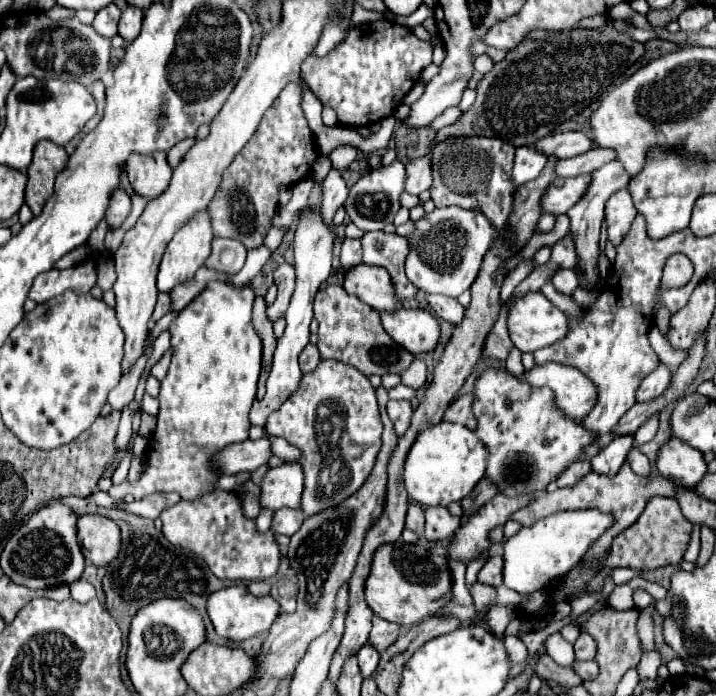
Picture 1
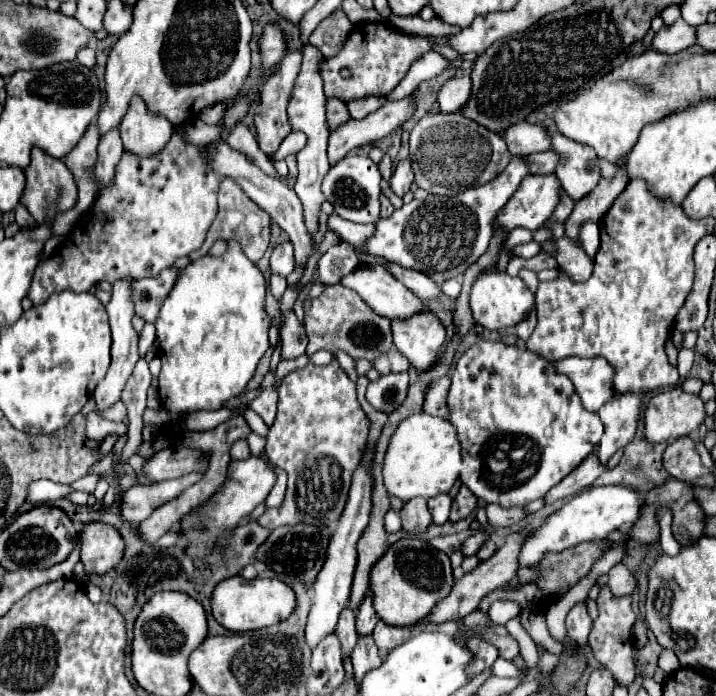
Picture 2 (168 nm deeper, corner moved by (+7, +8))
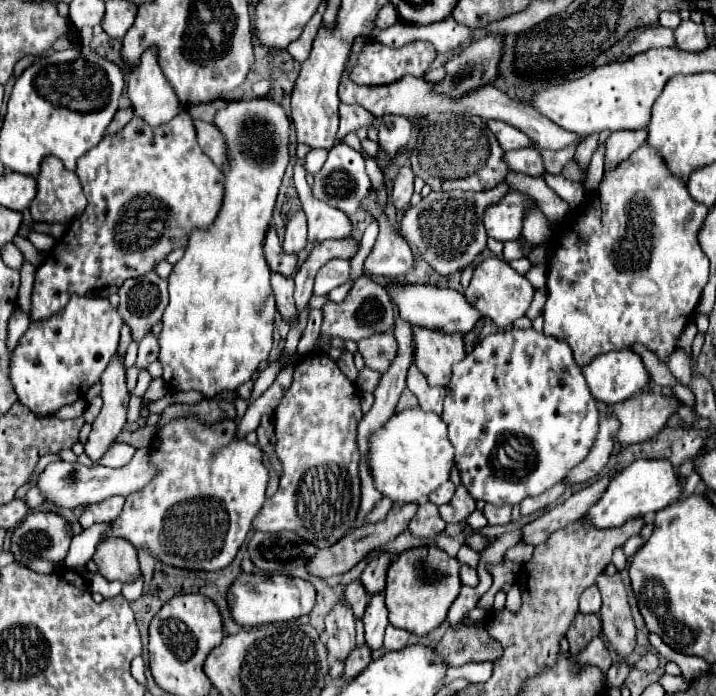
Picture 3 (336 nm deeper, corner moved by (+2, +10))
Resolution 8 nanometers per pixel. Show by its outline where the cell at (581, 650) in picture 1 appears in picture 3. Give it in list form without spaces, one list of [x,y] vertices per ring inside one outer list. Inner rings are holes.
[[[591,585],[579,597],[579,611],[581,613],[597,613],[599,609],[601,609],[601,595],[599,595],[597,585]]]

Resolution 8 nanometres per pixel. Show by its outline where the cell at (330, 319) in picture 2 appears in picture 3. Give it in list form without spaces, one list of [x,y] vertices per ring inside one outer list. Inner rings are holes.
[[[361,275],[349,295],[341,301],[341,303],[327,303],[323,307],[325,319],[321,325],[321,335],[317,339],[317,347],[323,347],[325,353],[329,351],[329,339],[339,337],[339,339],[365,339],[371,337],[373,333],[389,333],[393,331],[393,319],[395,319],[395,311],[393,311],[393,303],[389,299],[389,293],[385,291],[385,287],[381,287],[377,281],[373,281],[369,275]]]

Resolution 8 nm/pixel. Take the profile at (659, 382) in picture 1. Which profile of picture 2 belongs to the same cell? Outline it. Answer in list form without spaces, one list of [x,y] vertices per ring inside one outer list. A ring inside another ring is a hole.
[[[628,391],[620,397],[612,397],[600,411],[604,423],[604,435],[600,439],[598,457],[606,463],[618,449],[624,449],[636,435],[638,419],[642,413],[644,391]]]

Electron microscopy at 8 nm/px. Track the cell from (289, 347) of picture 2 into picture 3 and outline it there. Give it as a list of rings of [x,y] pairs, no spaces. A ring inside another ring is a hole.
[[[271,273],[271,289],[281,317],[285,317],[291,323],[297,323],[297,313],[293,305],[293,279],[283,277],[281,273]]]

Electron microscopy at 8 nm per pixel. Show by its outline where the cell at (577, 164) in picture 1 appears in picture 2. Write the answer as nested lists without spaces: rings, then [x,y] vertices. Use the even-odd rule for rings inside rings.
[[[544,151],[544,153],[532,153],[526,157],[532,175],[548,175],[554,173],[556,163],[560,161],[560,155],[556,151]]]

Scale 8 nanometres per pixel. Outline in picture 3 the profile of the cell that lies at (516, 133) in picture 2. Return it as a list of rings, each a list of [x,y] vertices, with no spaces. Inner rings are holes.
[[[487,121],[489,129],[493,131],[493,135],[497,137],[499,145],[503,147],[503,151],[511,151],[511,149],[523,149],[523,147],[531,147],[533,141],[521,133],[519,129],[503,123],[503,121]]]

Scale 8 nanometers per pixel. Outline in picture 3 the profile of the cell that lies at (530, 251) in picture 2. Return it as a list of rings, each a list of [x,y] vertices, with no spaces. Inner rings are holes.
[[[505,241],[503,243],[503,259],[505,261],[513,261],[513,259],[521,259],[521,245],[517,241]]]

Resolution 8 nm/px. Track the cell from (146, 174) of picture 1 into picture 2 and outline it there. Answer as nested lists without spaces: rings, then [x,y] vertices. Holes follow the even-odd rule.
[[[134,97],[130,111],[124,115],[118,131],[124,143],[124,151],[136,157],[148,157],[160,153],[166,147],[174,127],[164,117],[148,113],[142,99]]]

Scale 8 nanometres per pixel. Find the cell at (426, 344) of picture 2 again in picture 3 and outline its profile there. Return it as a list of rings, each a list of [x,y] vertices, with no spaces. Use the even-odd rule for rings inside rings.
[[[415,327],[415,365],[423,371],[429,385],[447,387],[451,379],[451,367],[459,363],[465,355],[463,335],[445,335],[439,331],[429,331]]]

